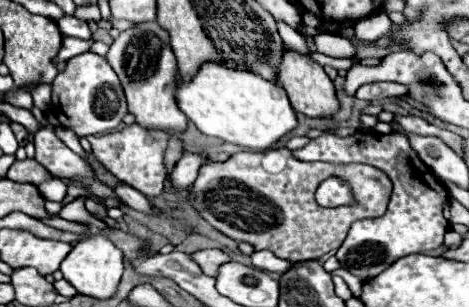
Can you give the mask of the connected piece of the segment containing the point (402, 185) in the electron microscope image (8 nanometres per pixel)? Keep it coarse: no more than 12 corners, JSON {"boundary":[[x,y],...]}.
{"boundary":[[333,132],[297,160],[369,164],[393,182],[381,218],[353,222],[335,254],[371,280],[437,250],[447,190],[403,134]]}

